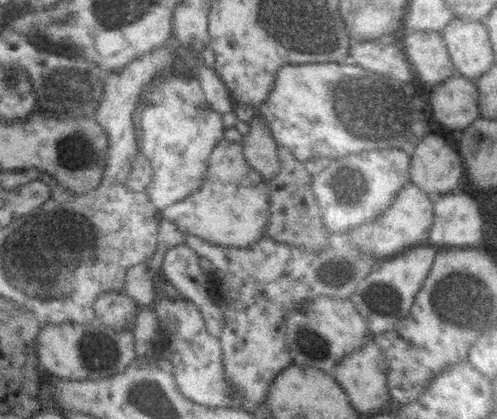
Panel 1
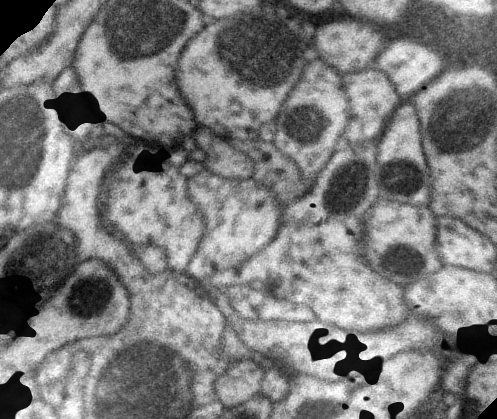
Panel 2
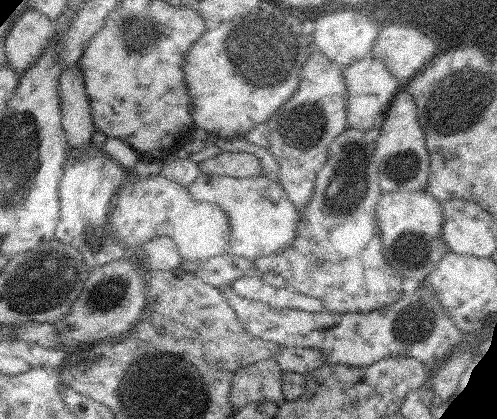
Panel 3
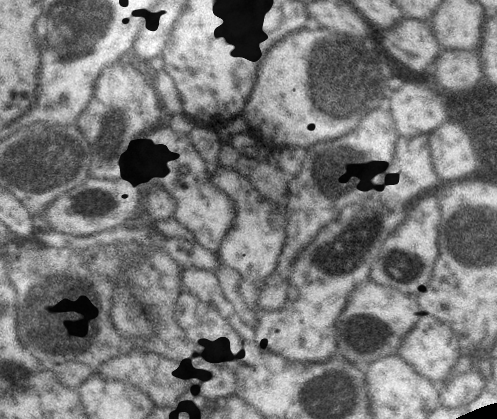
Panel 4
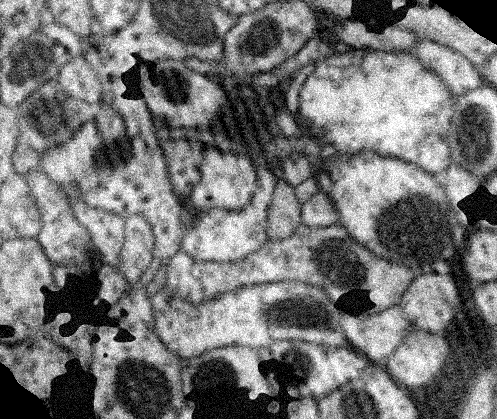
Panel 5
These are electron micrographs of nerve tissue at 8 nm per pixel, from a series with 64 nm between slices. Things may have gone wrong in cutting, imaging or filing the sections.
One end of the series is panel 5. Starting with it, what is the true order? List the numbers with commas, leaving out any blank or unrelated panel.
5, 4, 3, 2, 1

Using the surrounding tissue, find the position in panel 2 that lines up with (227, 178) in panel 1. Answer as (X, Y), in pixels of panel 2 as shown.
(213, 200)

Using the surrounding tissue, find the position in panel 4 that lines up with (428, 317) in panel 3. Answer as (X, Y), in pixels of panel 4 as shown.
(342, 399)

